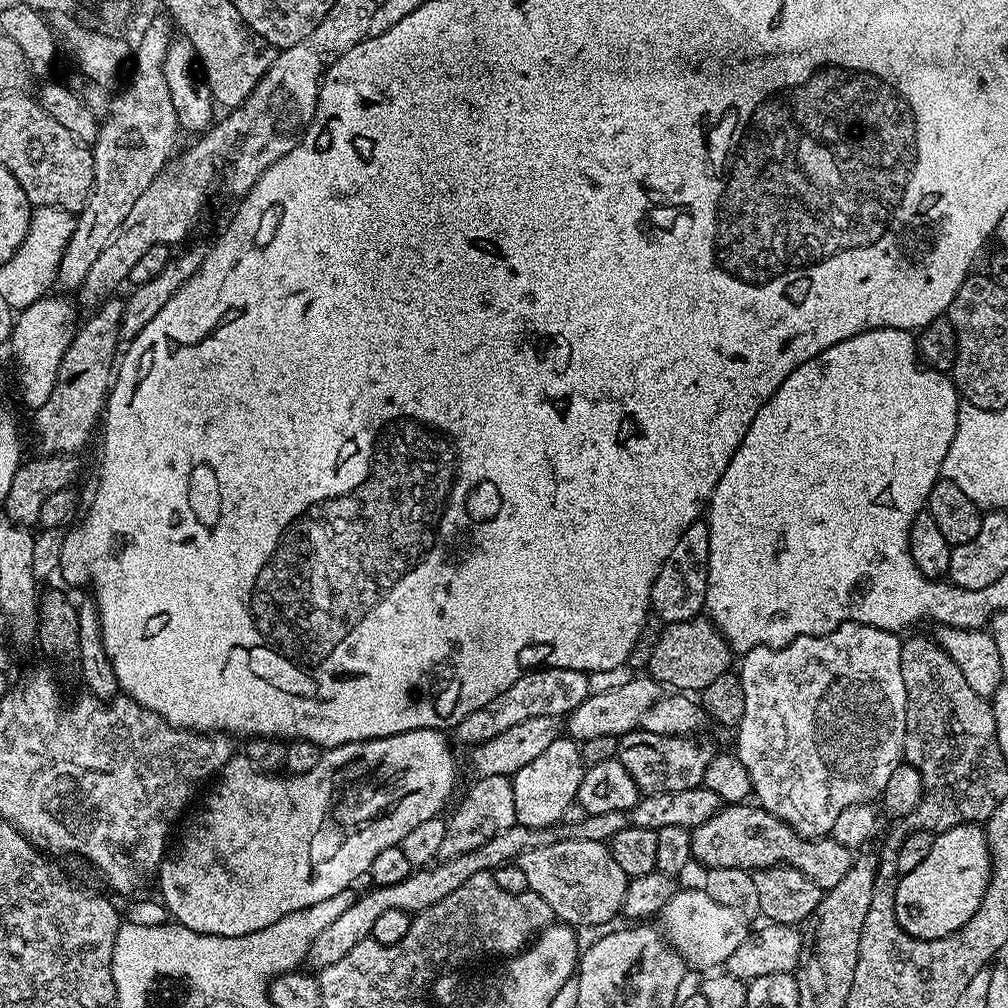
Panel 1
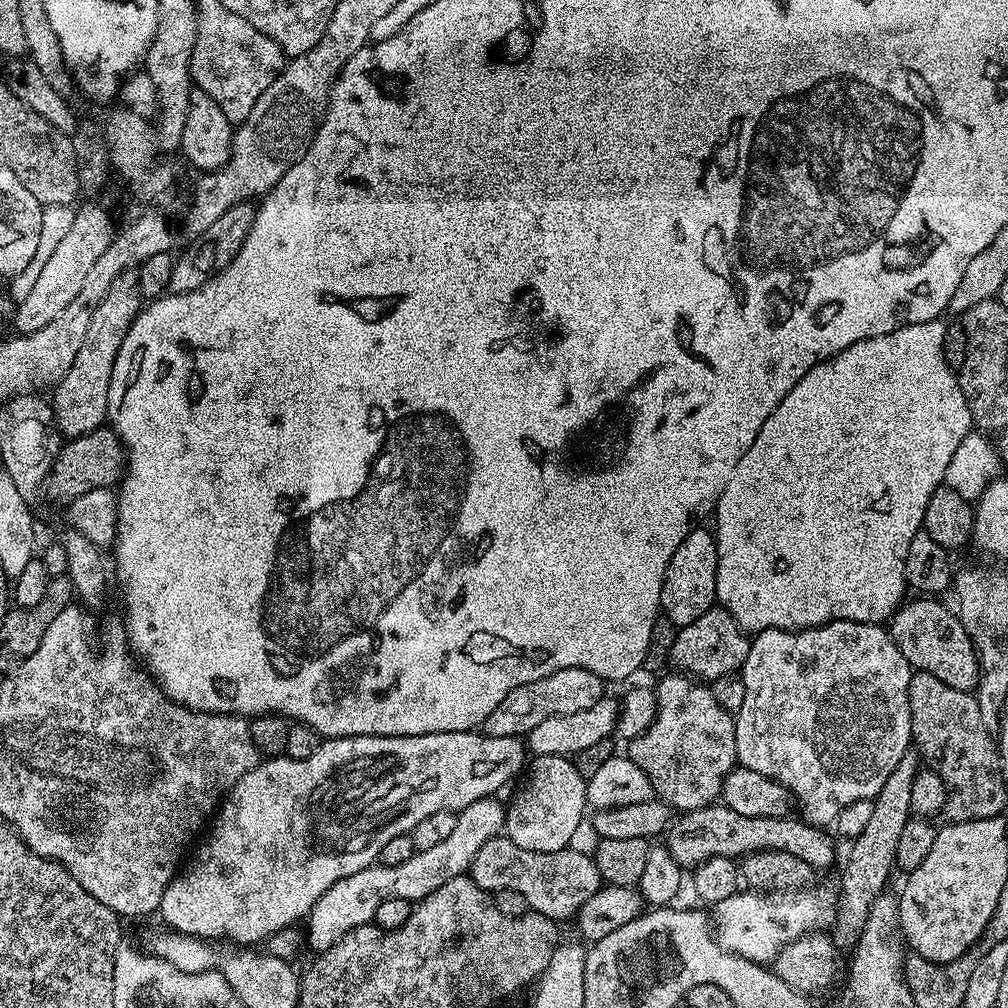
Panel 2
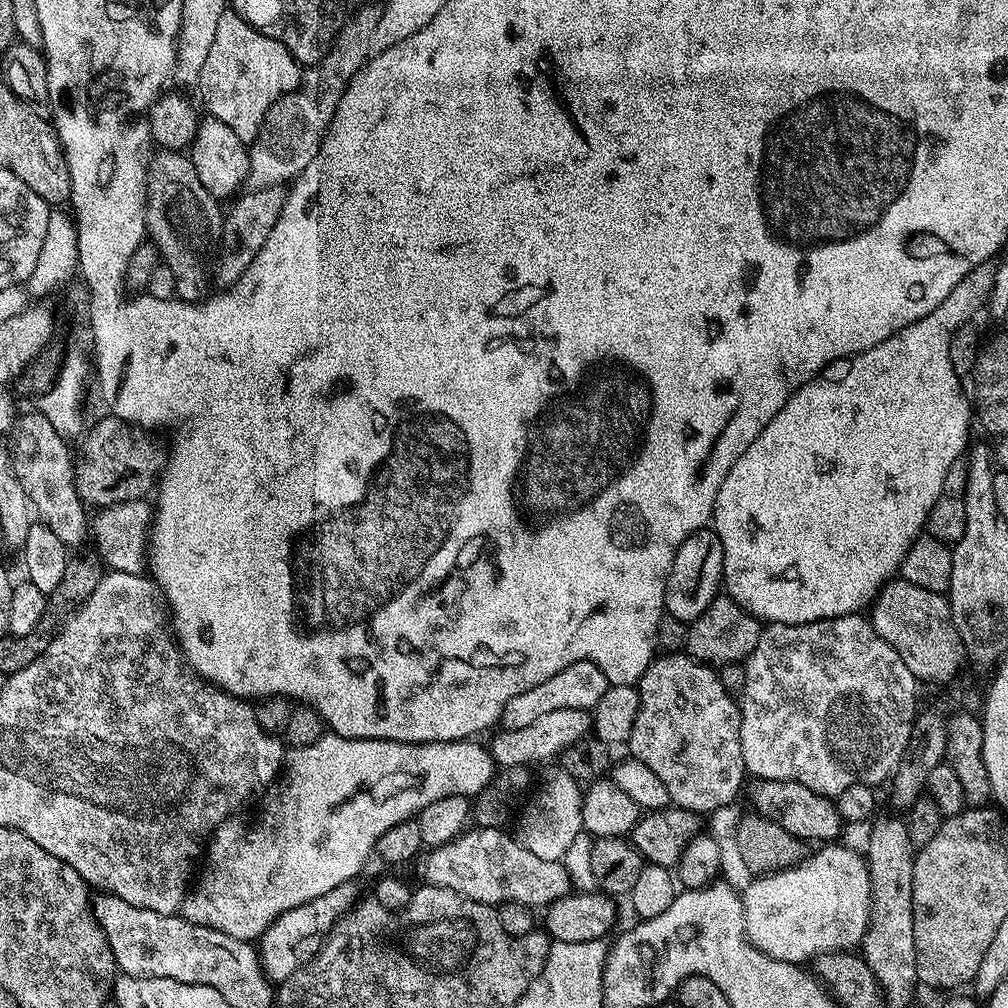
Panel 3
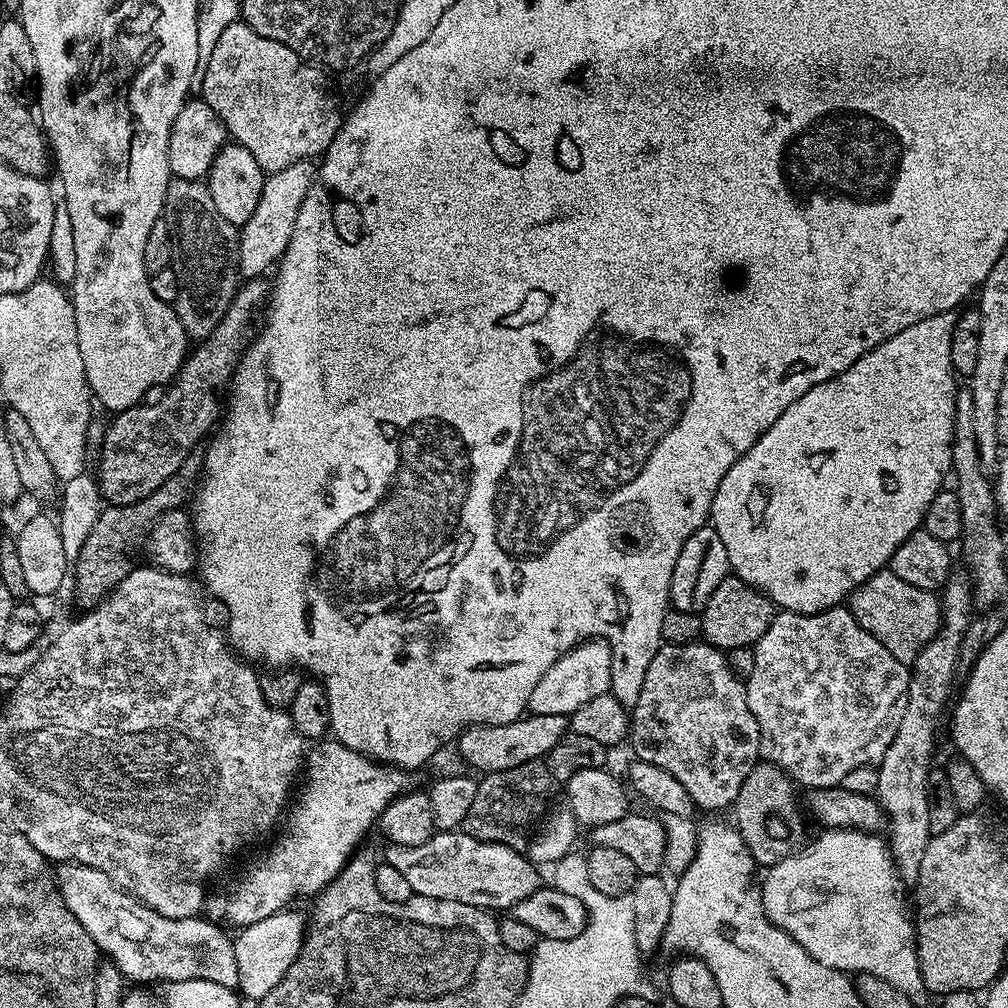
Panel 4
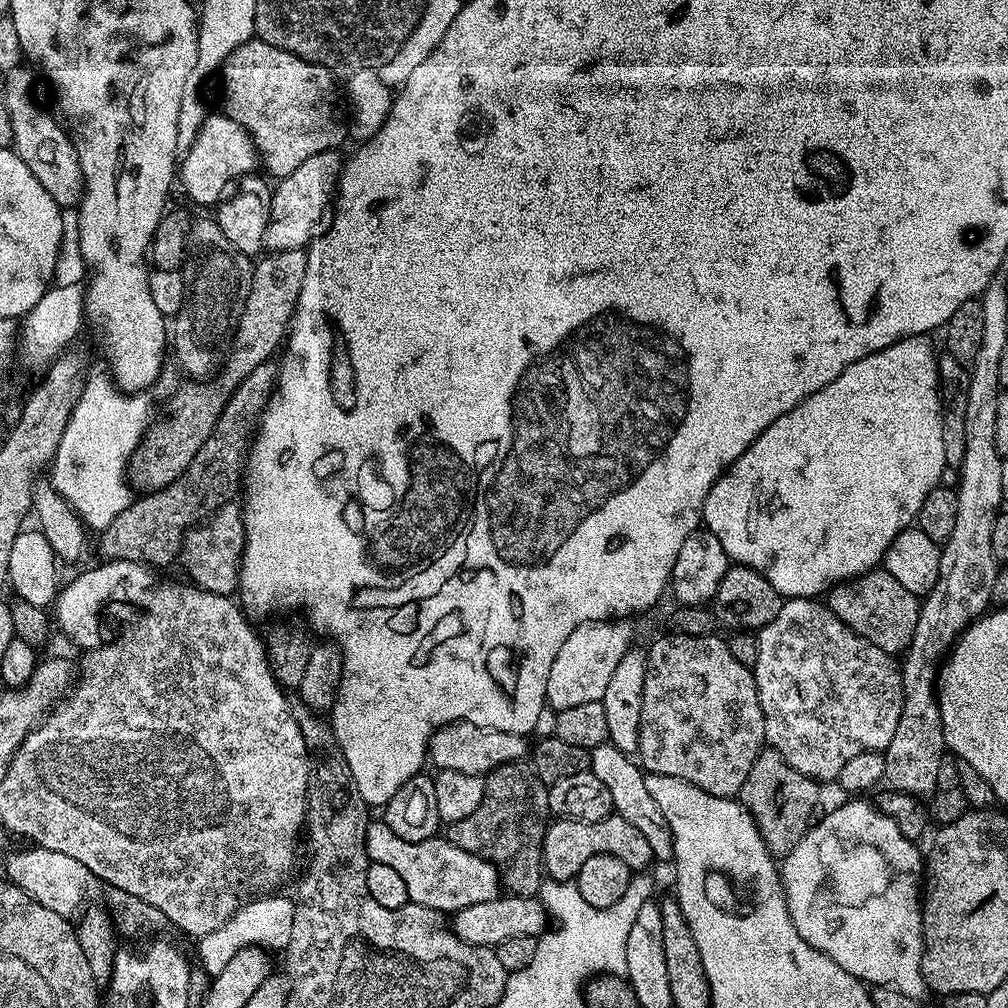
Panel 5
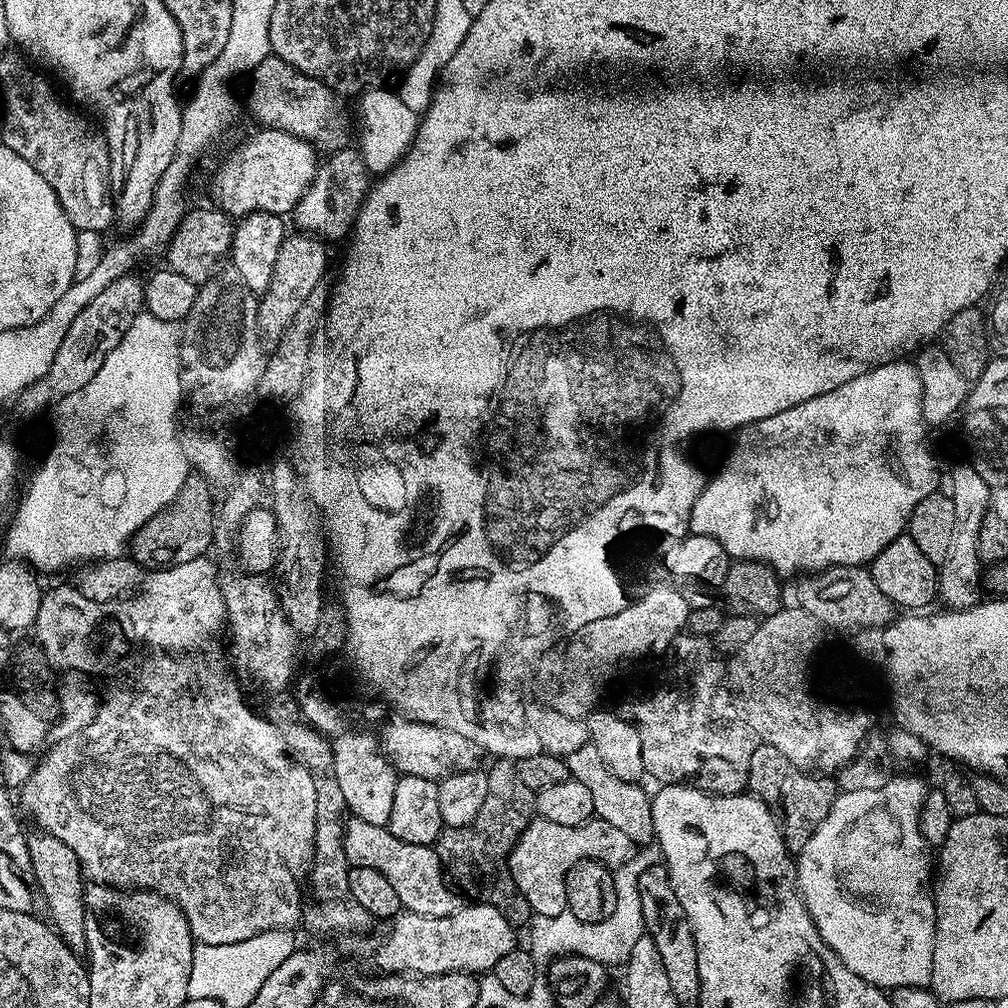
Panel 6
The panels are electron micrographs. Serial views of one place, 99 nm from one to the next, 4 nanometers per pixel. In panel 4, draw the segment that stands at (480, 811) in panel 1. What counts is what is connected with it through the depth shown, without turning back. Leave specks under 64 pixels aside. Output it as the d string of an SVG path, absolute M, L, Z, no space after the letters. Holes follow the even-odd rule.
M291 911L275 912L270 918L262 918L262 922L254 922L235 933L232 949L238 962L238 988L252 1002L260 1001L274 990L274 986L278 986L278 982L282 982L286 970L290 970L294 958L298 958L302 950L306 916L305 913Z

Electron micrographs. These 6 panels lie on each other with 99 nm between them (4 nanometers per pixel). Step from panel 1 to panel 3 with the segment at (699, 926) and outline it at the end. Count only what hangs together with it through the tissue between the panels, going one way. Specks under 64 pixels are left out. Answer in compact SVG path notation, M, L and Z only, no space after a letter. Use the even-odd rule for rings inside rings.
M840 842L821 848L824 849L813 851L798 866L757 875L742 888L744 931L748 933L749 942L769 958L778 958L781 964L803 965L826 952L851 952L863 945L872 917L872 876L868 873L868 861L854 849L843 848Z

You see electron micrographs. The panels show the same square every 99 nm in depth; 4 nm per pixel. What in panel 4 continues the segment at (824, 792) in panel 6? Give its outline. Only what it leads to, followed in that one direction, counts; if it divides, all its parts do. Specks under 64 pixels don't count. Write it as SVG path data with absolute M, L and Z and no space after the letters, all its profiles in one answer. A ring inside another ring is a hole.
M758 762L750 774L746 774L746 782L742 782L742 790L730 812L736 815L734 827L757 865L777 864L795 856L804 847L806 816L801 805L796 805L796 791L798 788L792 777L787 776L776 764Z

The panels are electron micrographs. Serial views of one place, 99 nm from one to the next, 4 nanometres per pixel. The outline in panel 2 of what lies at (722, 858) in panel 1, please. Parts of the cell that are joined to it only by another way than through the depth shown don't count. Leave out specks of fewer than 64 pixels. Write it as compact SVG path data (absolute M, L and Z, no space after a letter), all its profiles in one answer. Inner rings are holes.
M717 802L677 815L666 829L666 845L670 858L674 858L683 870L695 870L703 860L711 856L743 858L752 852L794 854L794 858L802 858L802 862L810 862L812 869L820 870L830 867L836 860L836 844L832 841L833 833L829 832L792 814L780 817L746 817L730 810L723 802Z

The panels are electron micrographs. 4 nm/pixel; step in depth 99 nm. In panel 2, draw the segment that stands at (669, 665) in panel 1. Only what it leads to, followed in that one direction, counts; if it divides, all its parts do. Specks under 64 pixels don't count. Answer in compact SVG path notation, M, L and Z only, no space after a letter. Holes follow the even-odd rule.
M713 606L702 614L702 618L694 618L694 622L677 631L668 660L676 667L673 669L677 673L711 682L743 669L751 645L749 633L741 628L740 623L724 608Z

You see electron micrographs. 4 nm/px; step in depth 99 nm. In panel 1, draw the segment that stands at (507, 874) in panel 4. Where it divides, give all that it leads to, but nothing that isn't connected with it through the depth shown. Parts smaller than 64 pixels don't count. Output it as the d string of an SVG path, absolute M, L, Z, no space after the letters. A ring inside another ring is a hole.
M556 840L520 853L518 863L526 876L527 891L544 899L557 921L577 929L588 928L591 924L604 924L614 919L616 912L618 916L623 907L630 877L618 866L618 862L614 862L612 851L605 841Z

